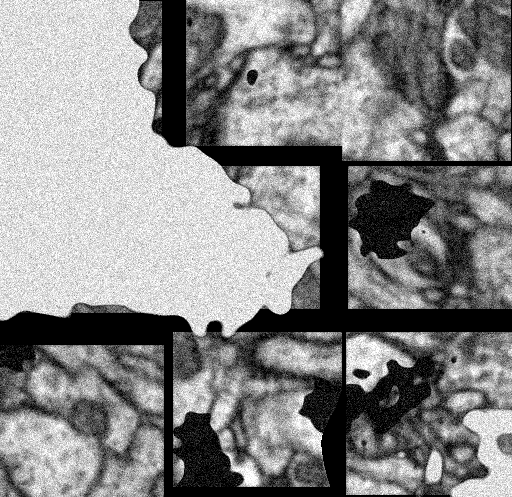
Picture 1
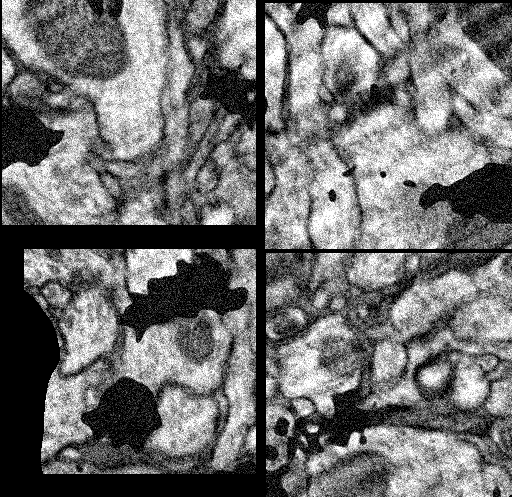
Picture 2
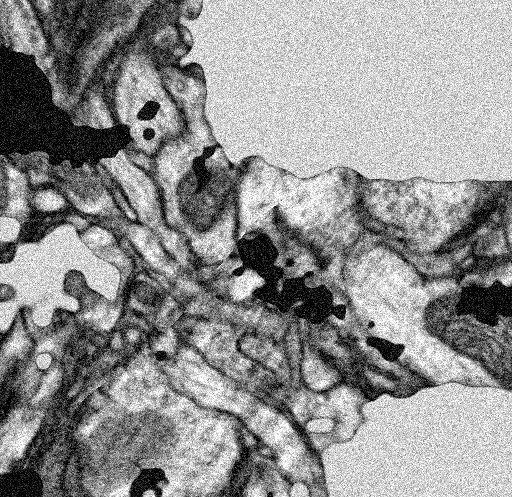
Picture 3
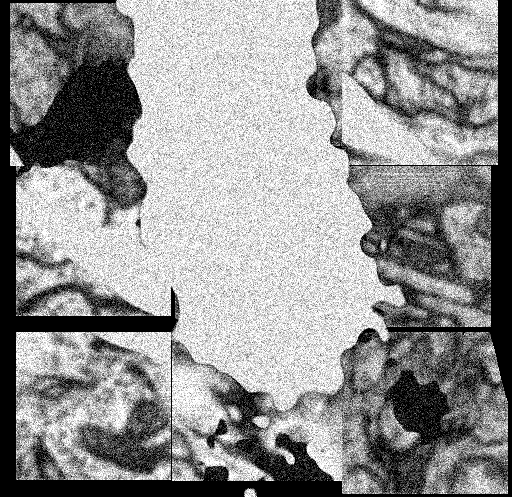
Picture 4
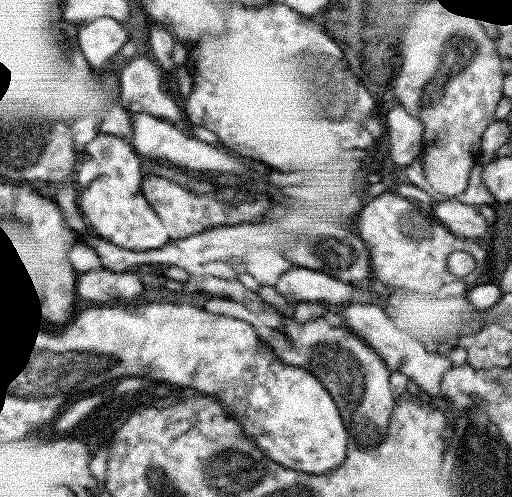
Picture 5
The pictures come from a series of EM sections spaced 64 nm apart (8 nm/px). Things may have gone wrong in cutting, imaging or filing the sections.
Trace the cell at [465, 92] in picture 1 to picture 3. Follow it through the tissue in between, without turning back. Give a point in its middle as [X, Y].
[13, 437]

